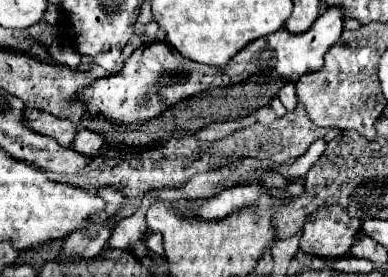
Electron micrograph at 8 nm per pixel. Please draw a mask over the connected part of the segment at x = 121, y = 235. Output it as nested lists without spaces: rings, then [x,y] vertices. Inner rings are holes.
[[[137,209],[131,217],[119,219],[117,225],[113,227],[113,235],[109,237],[111,247],[121,247],[121,249],[131,249],[135,241],[145,237],[147,233],[147,223],[145,223],[145,213]]]

